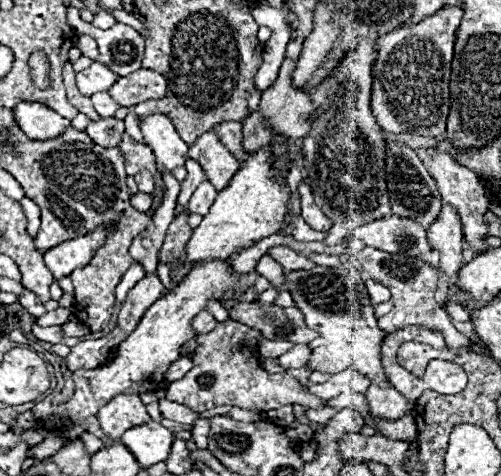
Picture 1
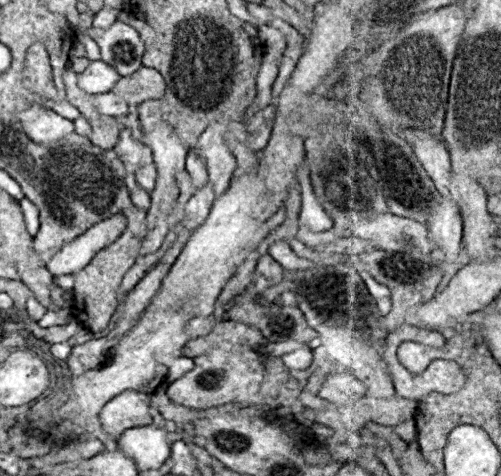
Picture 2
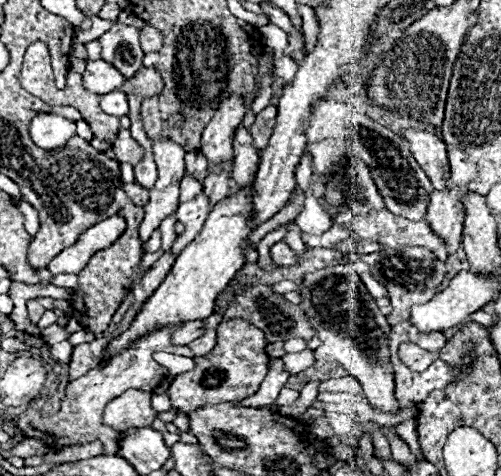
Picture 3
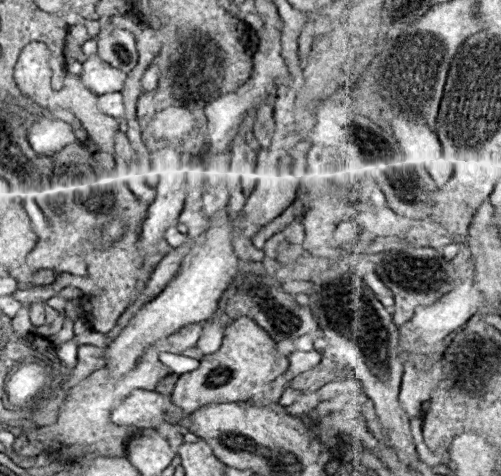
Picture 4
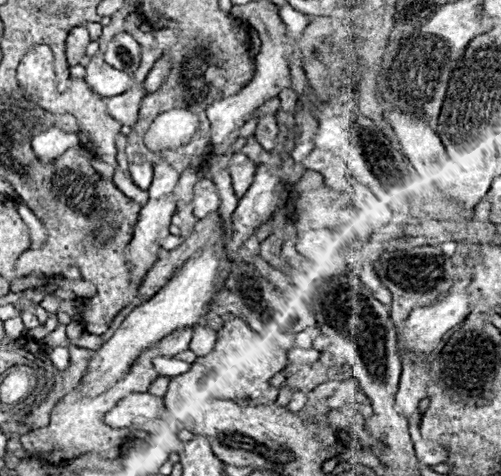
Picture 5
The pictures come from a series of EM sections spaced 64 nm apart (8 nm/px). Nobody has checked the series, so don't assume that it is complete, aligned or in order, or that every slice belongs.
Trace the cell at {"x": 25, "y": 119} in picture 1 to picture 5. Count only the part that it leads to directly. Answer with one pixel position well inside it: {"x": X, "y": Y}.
{"x": 47, "y": 146}

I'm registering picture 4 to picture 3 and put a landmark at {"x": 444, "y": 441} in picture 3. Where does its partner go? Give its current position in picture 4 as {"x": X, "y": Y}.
{"x": 449, "y": 441}

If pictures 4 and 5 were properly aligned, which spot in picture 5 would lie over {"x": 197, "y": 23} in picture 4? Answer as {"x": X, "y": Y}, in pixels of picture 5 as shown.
{"x": 199, "y": 25}

